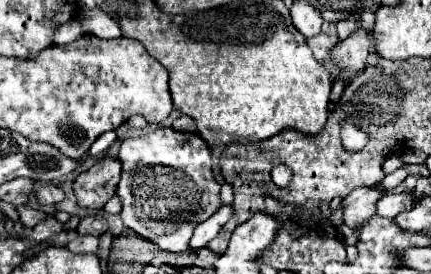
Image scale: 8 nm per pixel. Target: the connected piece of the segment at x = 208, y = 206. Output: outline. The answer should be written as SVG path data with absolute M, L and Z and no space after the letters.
M171 127L133 139L119 147L121 179L117 195L121 199L123 227L149 239L163 251L183 253L189 249L193 229L209 219L219 207L221 185L213 179L211 151L197 133L181 133Z

